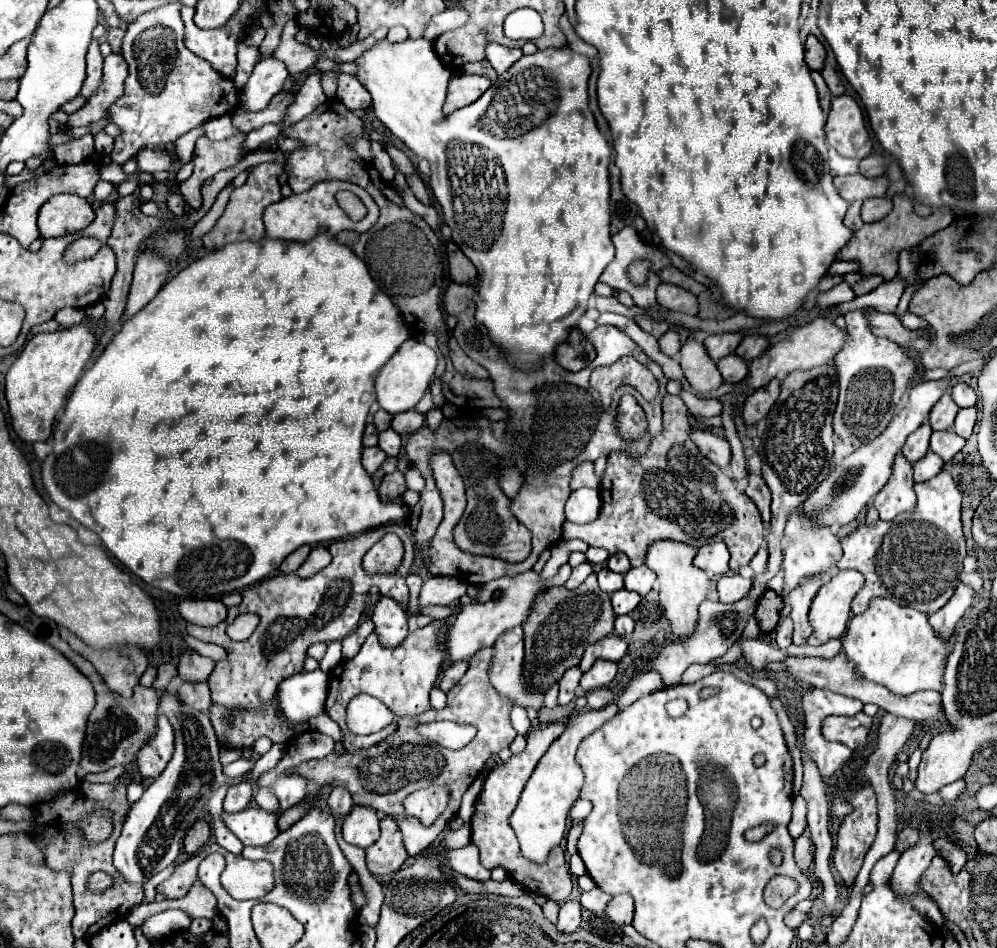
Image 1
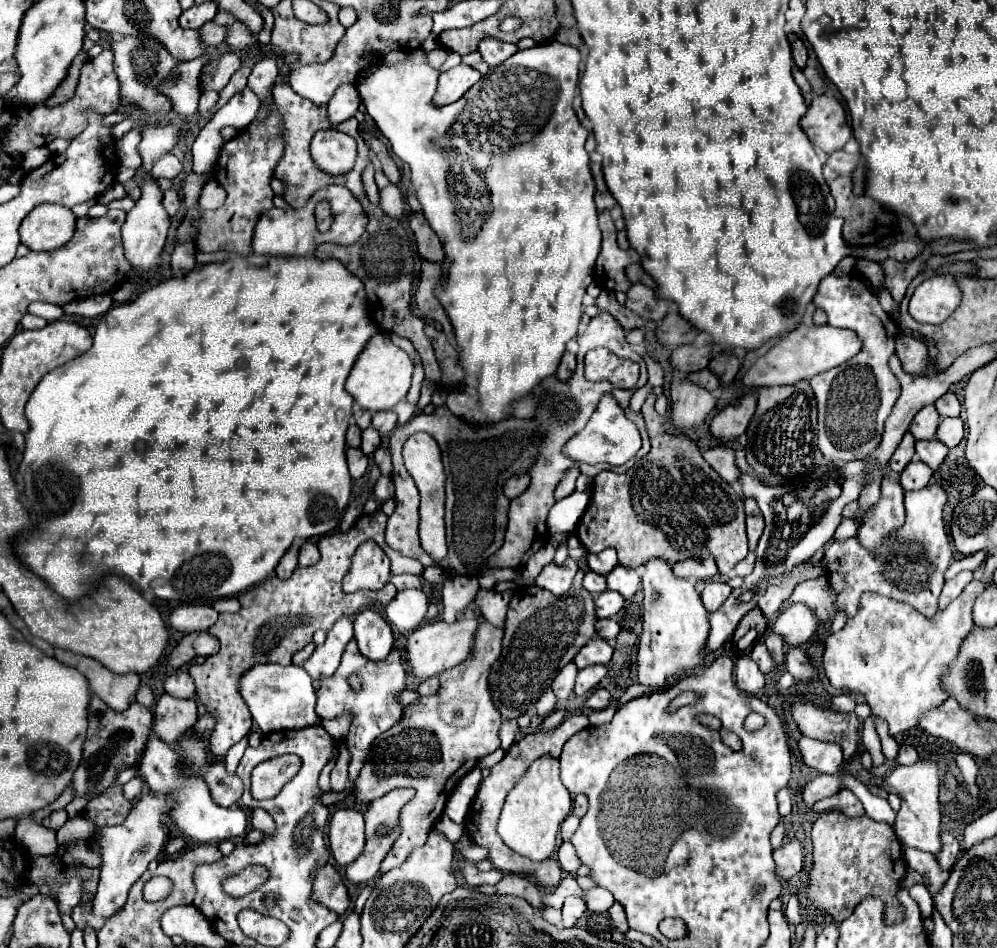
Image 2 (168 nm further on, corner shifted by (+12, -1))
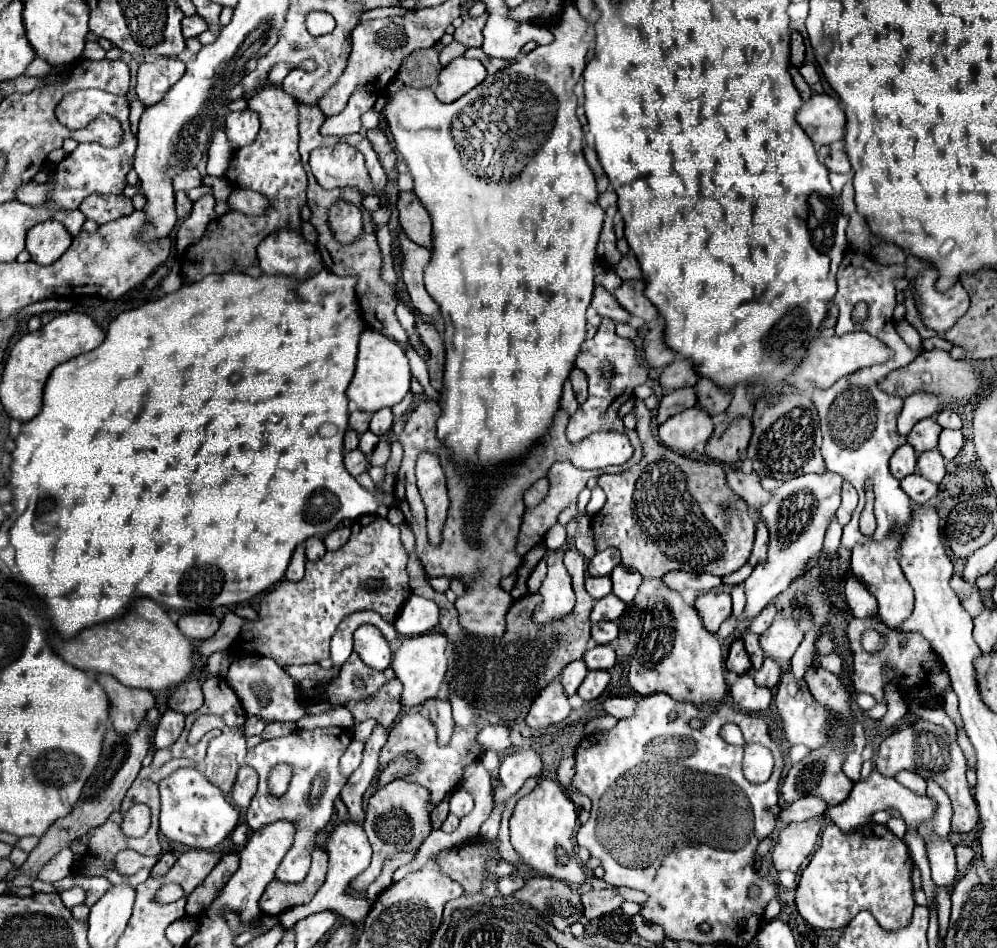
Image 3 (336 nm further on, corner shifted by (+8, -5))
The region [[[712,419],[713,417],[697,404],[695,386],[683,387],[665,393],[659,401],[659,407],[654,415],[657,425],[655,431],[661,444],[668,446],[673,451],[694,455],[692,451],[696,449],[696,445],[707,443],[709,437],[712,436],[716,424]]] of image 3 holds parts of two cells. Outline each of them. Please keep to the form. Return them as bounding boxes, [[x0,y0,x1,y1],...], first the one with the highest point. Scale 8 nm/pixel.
[[654,386,697,425],[655,404,715,453]]

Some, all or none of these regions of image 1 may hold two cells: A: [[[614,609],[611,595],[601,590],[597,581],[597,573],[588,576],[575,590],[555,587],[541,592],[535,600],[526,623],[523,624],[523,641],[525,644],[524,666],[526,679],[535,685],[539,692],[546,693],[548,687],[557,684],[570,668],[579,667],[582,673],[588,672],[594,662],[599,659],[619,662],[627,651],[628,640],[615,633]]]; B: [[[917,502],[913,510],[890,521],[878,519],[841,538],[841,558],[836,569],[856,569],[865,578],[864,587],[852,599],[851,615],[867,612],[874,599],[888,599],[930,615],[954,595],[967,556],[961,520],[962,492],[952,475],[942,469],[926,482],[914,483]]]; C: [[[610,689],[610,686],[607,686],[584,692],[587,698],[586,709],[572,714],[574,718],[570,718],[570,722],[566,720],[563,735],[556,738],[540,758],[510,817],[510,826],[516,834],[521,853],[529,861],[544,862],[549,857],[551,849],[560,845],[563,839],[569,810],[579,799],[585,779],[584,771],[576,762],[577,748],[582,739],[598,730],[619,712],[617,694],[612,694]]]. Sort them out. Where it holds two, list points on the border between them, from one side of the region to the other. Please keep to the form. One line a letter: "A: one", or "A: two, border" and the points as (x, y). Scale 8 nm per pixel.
A: two, border (614, 633), (608, 633), (588, 645), (581, 655), (579, 666)
B: one
C: two, border (615, 700), (597, 709), (586, 709)

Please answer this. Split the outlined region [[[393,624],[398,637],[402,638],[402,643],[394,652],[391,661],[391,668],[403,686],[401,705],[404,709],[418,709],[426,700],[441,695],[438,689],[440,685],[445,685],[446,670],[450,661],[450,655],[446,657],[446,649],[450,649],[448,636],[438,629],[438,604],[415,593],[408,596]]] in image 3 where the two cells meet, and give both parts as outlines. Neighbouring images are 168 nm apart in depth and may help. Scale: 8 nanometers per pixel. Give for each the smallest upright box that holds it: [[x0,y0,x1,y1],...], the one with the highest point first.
[[393,593,439,638],[391,629,450,709]]

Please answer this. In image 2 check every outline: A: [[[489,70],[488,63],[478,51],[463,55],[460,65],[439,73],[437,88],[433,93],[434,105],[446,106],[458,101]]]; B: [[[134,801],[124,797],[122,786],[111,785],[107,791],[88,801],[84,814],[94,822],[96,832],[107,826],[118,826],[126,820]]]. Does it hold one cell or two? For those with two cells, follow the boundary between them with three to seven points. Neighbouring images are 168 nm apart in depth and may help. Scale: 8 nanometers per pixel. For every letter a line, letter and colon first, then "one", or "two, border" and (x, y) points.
A: two, border (461, 63), (464, 62), (476, 68), (483, 75)
B: one

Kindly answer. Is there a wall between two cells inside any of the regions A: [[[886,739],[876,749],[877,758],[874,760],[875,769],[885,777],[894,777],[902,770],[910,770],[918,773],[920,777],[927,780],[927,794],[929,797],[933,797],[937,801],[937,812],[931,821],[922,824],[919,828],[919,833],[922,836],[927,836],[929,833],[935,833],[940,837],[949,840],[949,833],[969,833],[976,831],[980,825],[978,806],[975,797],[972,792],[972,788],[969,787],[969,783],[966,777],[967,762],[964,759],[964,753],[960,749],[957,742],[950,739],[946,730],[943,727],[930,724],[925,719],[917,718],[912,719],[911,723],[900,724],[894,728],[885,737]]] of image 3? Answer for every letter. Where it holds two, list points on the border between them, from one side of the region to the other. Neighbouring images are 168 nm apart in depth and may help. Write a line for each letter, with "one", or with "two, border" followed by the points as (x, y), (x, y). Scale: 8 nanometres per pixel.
A: two, border (927, 780), (934, 781), (950, 799), (952, 810), (951, 830)

